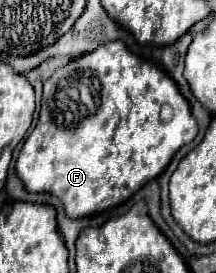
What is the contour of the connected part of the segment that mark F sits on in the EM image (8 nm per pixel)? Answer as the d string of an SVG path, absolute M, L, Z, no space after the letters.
M116 40L116 42L108 42L104 46L100 46L98 50L94 50L92 54L84 54L72 62L68 62L66 66L58 68L46 82L44 82L44 94L42 94L42 110L40 110L40 118L38 118L38 124L36 128L32 130L32 134L28 136L28 140L24 142L20 154L18 154L18 160L16 160L16 174L18 178L22 180L22 184L26 186L28 192L48 192L52 196L56 196L62 204L64 204L64 210L66 210L66 216L68 218L84 218L84 216L90 216L94 212L104 212L112 206L118 206L122 202L126 202L134 192L138 192L144 184L148 184L150 180L158 178L164 168L170 164L172 156L184 146L184 144L190 144L198 134L198 124L190 112L190 106L188 102L184 100L184 96L180 94L176 82L172 82L172 78L168 76L168 72L158 66L158 64L152 64L148 60L142 60L138 58L136 54L128 52L128 48L124 46L124 42Z

